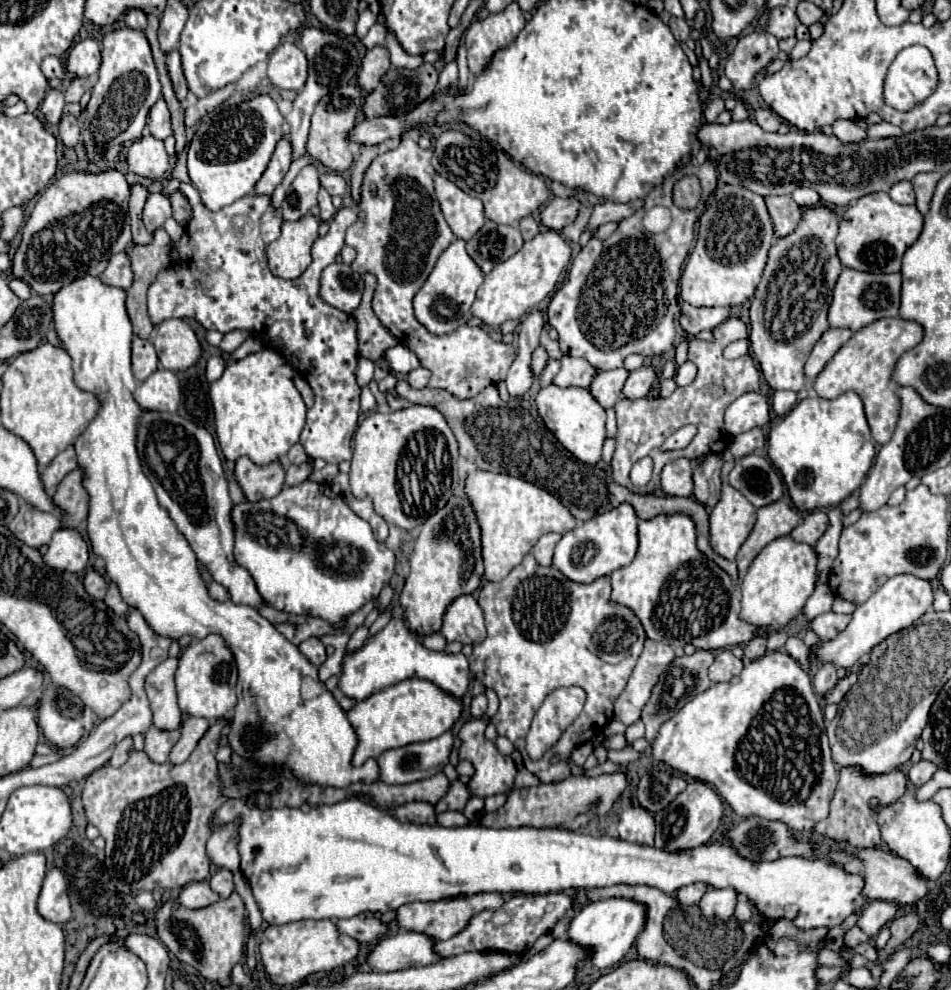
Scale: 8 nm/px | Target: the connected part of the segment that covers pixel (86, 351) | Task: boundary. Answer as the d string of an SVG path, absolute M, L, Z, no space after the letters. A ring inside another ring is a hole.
M94 276L78 278L54 296L54 328L64 344L64 350L74 362L74 382L80 390L92 392L100 400L98 414L74 442L78 466L84 472L82 484L90 496L86 532L92 552L104 558L104 574L118 586L122 600L136 608L158 636L176 640L188 634L200 640L208 634L220 634L224 638L238 664L238 704L234 708L232 730L228 734L230 746L236 754L254 758L256 762L278 762L278 766L282 764L290 770L298 770L302 778L310 778L310 782L322 782L322 786L346 786L346 782L358 782L358 778L362 778L362 782L376 782L376 760L364 762L364 766L358 768L350 766L350 758L358 740L354 738L354 730L350 730L350 722L346 722L346 714L318 680L318 668L302 656L298 646L286 640L286 636L282 636L266 618L262 618L256 608L234 604L232 600L218 602L208 594L208 586L198 570L198 558L194 550L178 530L176 522L170 518L168 510L160 506L136 452L138 422L142 412L132 396L136 390L136 380L130 368L132 324L124 302L126 290L104 286L102 280Z

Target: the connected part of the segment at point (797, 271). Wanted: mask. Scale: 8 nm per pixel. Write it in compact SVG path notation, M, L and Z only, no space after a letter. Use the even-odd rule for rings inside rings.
M826 206L808 208L808 212L804 212L804 216L802 216L802 226L798 226L798 230L794 230L794 234L790 234L790 238L782 238L782 242L774 242L770 248L766 272L762 276L762 282L756 288L754 298L750 300L750 336L748 336L748 340L750 340L752 354L760 364L762 376L772 390L800 392L804 388L804 362L806 362L808 354L812 352L814 344L818 342L818 338L828 330L826 314L830 308L834 282L838 280L838 274L842 272L842 264L838 262L836 244L834 244L836 234L838 234L838 216L832 210L828 210ZM802 242L808 242L810 246L814 246L812 250L816 252L816 258L812 260L812 264L810 264L810 260L802 260L800 264L796 264L790 260L790 256L786 256L788 250L792 250L794 246L800 246Z

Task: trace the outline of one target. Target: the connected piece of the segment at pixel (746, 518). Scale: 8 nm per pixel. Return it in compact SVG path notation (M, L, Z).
M722 484L722 496L710 512L710 546L718 556L734 560L756 522L756 508L730 484Z

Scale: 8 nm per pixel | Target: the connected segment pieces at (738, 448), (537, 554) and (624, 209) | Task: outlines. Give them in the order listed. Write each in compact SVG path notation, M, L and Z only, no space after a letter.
M752 428L748 432L742 432L738 436L732 438L732 444L730 444L730 452L734 454L736 460L740 460L742 456L746 454L752 454L752 452L758 452L762 450L766 444L766 438L764 438L764 432L760 428Z
M556 532L544 534L532 548L532 554L540 566L552 566L552 554L554 554L554 546L558 544L558 538L562 538L562 534Z
M638 200L636 206L634 202L628 202L628 204L614 204L614 202L604 202L604 204L596 204L594 210L592 210L592 216L590 216L590 222L586 226L586 230L596 230L598 226L606 224L606 222L620 222L622 218L628 218L632 216L636 210L640 210L644 204L644 200Z

